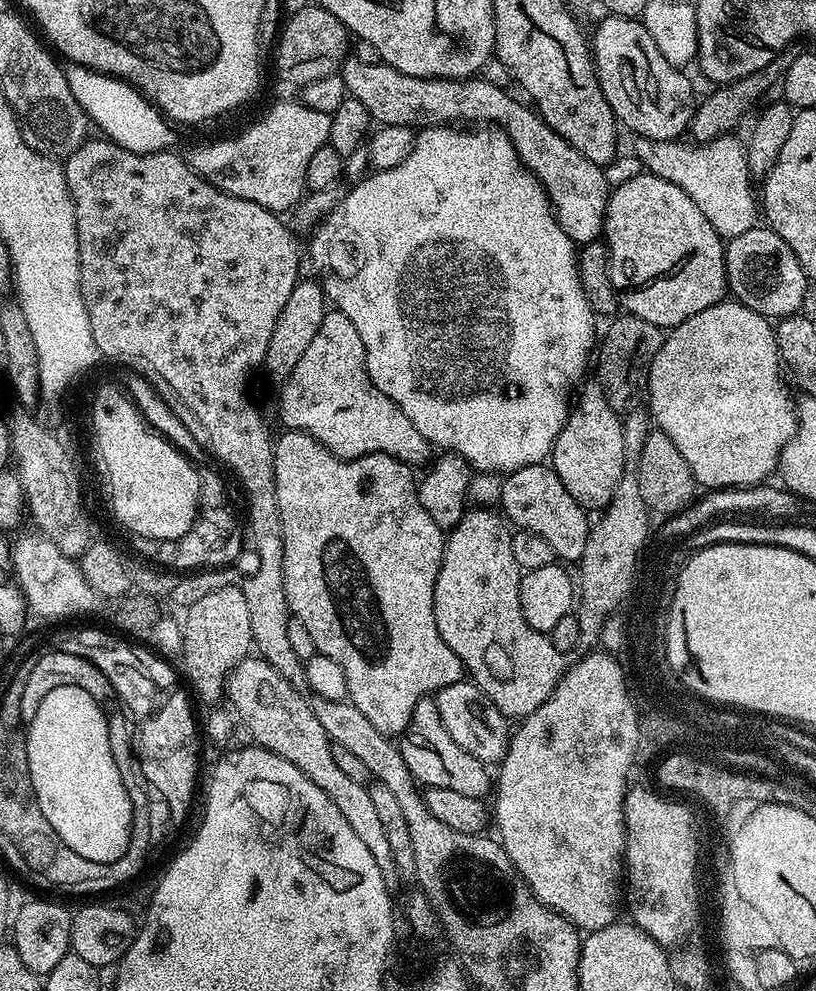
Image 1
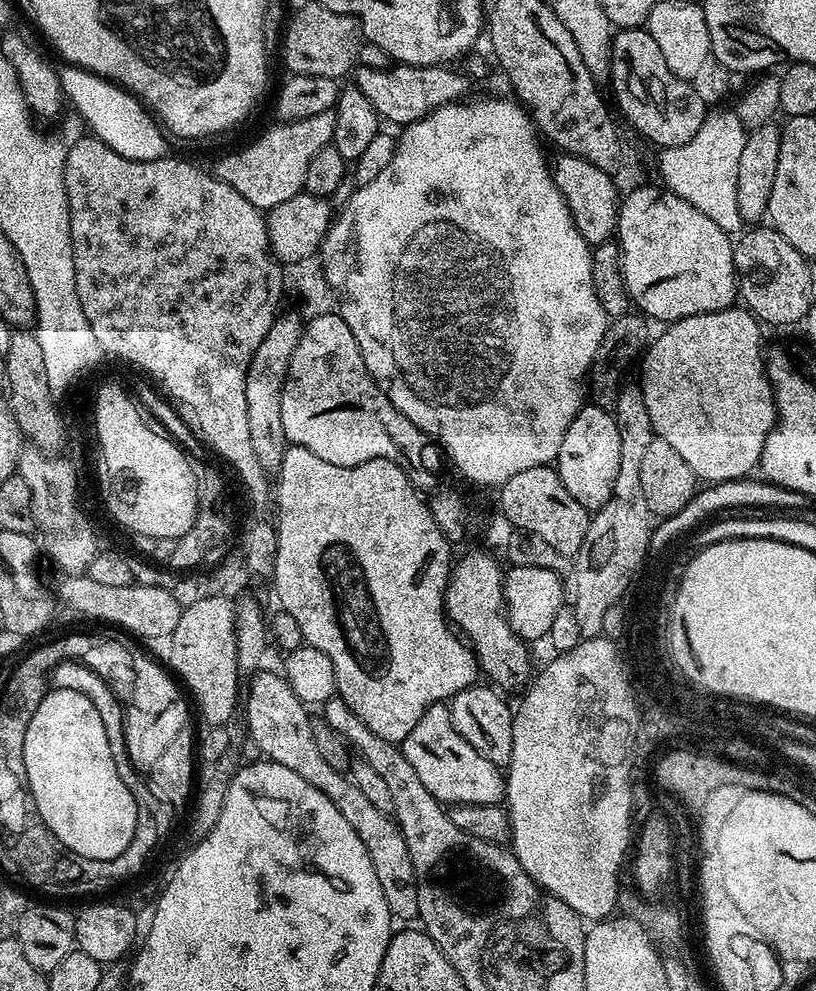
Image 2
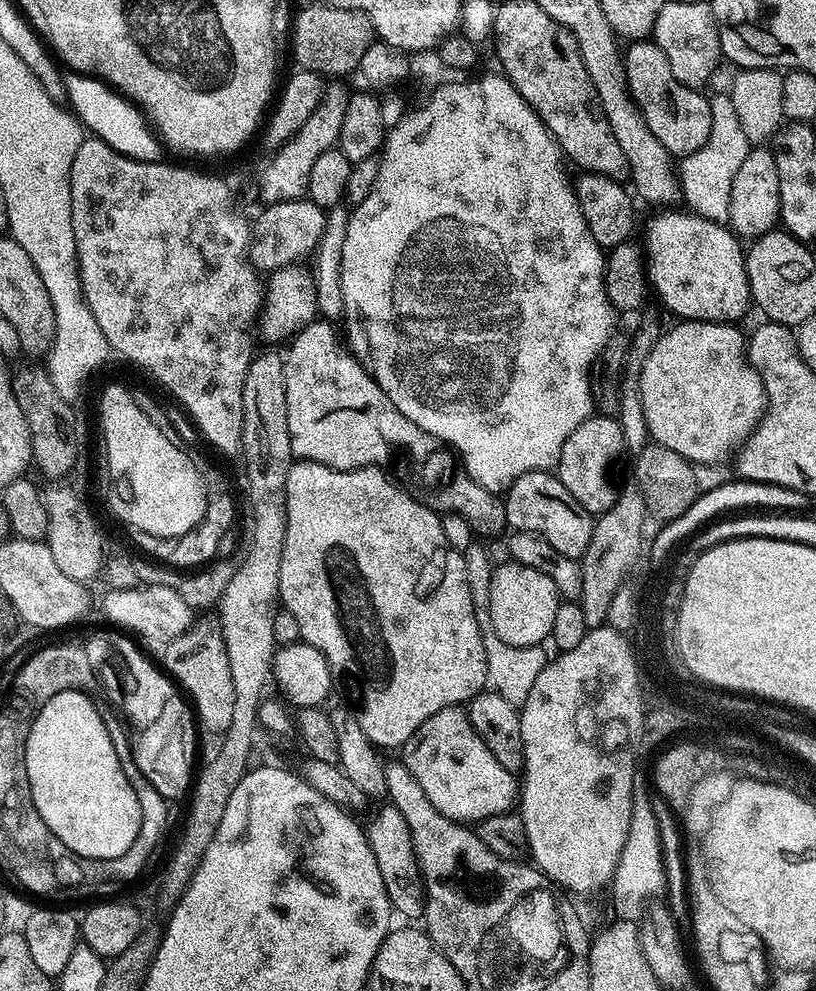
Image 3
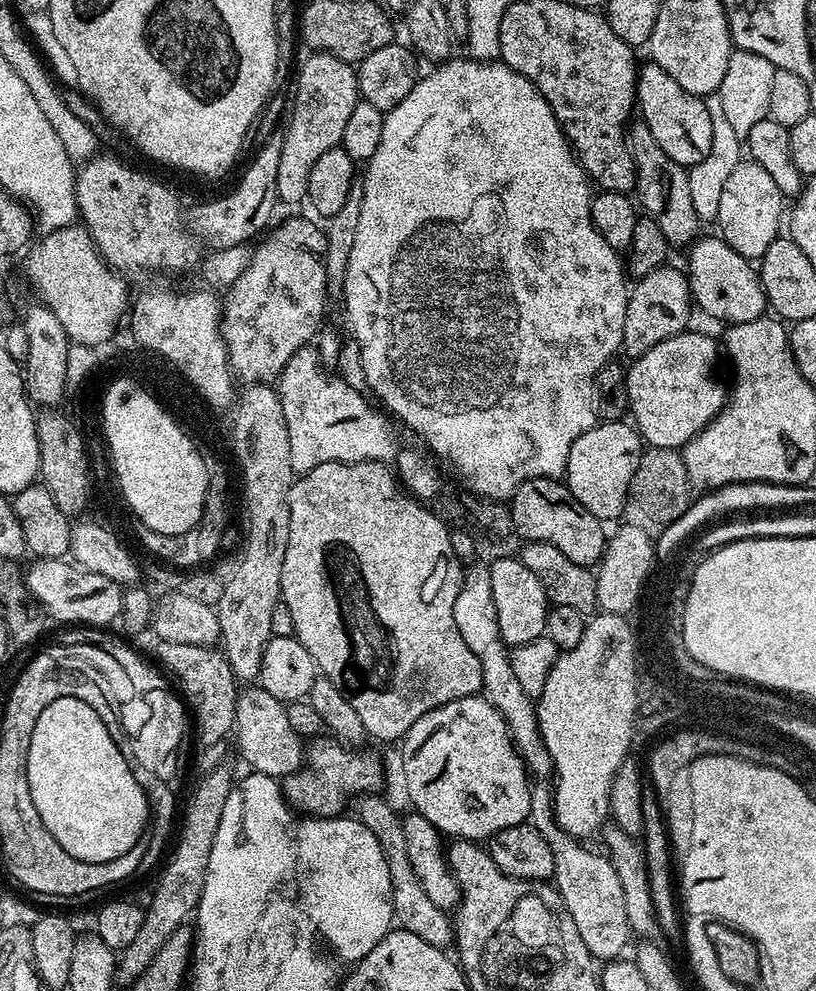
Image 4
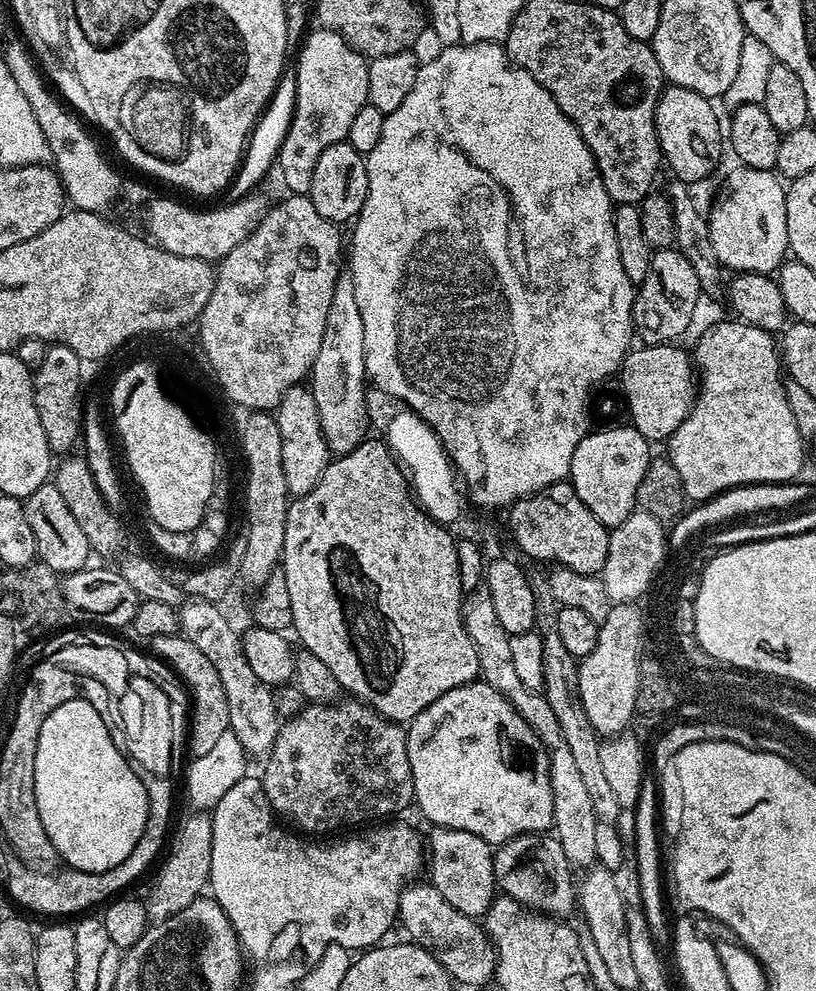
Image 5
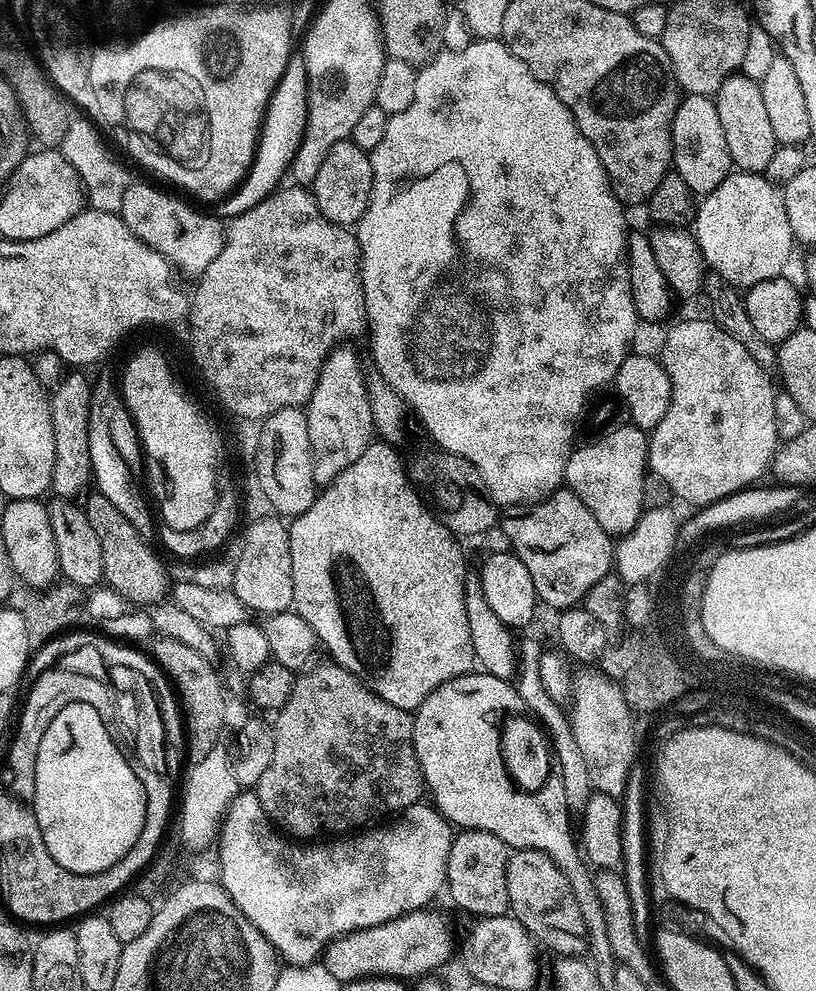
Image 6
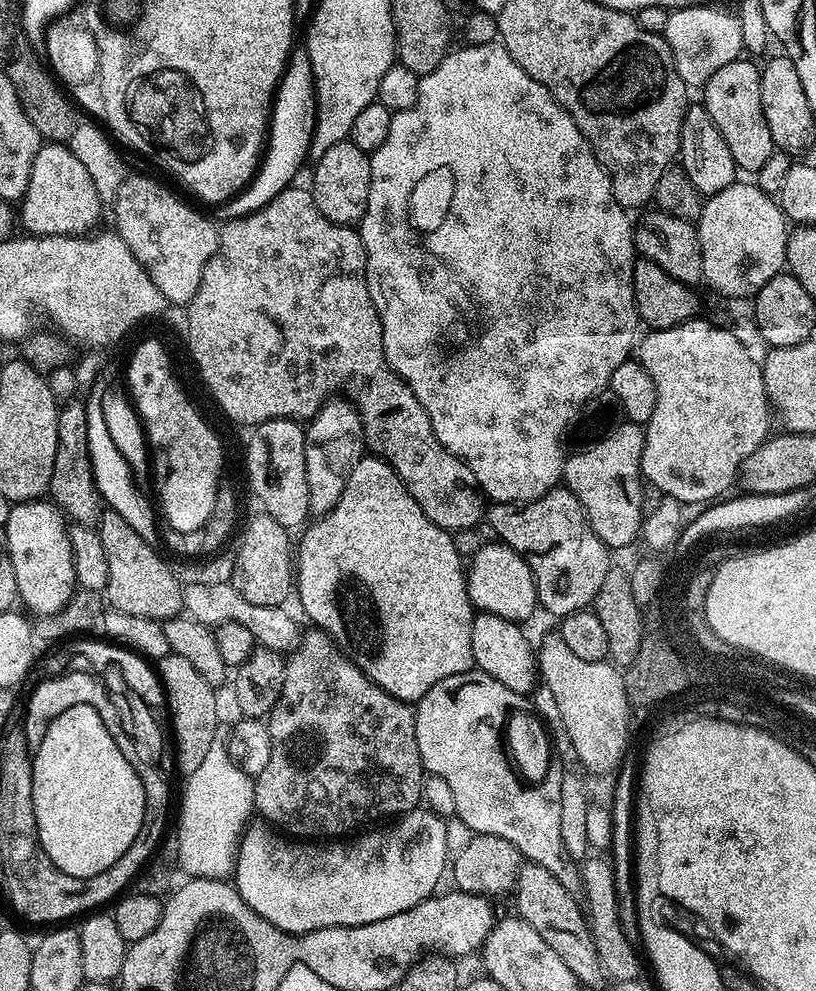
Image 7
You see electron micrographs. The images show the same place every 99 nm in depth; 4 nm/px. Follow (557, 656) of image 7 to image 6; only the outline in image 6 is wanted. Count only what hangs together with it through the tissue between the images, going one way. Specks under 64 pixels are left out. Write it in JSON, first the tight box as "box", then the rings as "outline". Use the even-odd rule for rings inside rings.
{"box":[571,673,638,799],"outline":[[[585,673],[573,687],[571,708],[573,734],[584,755],[591,787],[612,798],[621,799],[628,785],[629,772],[636,763],[638,742],[630,734],[628,714],[618,690],[608,682],[591,678]]]}

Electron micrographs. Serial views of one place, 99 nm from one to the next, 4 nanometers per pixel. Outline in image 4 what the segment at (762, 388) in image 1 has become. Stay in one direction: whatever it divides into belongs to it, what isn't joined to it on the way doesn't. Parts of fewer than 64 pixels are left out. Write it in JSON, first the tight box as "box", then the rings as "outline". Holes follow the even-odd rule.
{"box":[622,330,726,449],"outline":[[[685,330],[658,346],[650,346],[646,354],[635,357],[628,368],[628,377],[622,380],[628,392],[630,420],[640,439],[653,448],[683,449],[712,419],[724,409],[726,388],[716,381],[716,344],[704,332]]]}

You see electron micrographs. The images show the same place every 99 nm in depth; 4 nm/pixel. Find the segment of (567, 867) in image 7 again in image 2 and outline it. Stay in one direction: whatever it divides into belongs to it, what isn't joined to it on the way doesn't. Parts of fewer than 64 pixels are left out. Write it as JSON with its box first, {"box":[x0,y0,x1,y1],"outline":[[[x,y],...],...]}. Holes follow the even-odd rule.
{"box":[402,703,505,804],"outline":[[[447,703],[431,704],[426,714],[418,718],[418,726],[406,734],[402,747],[406,762],[414,766],[422,786],[426,786],[441,804],[500,804],[505,799],[505,773],[492,765],[455,729],[451,707]]]}

